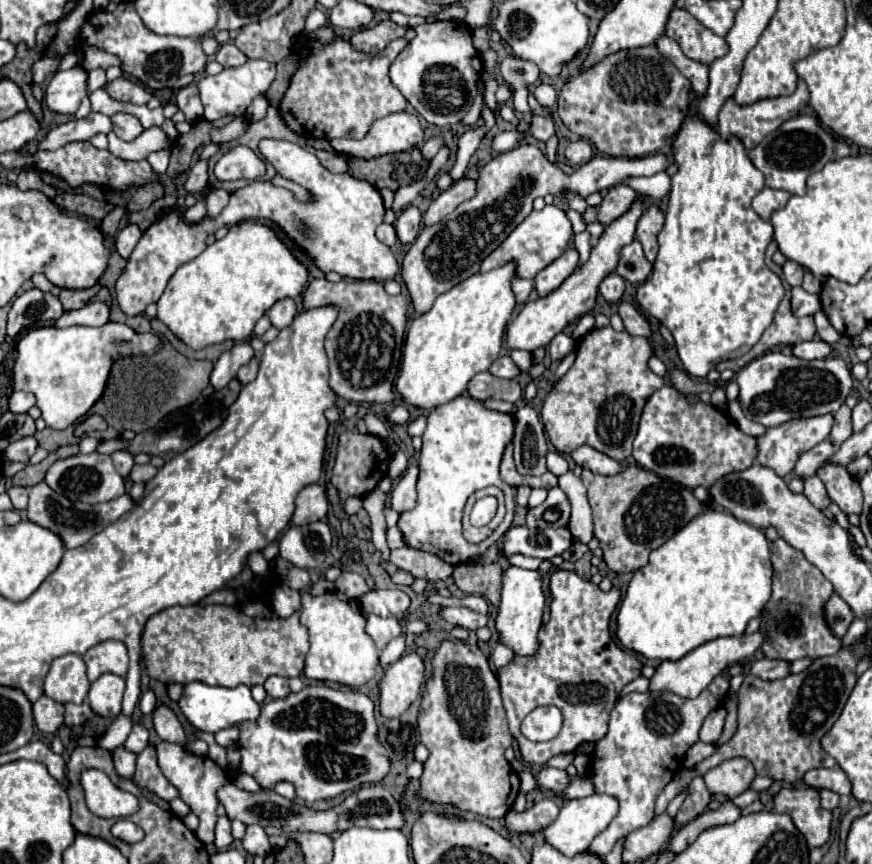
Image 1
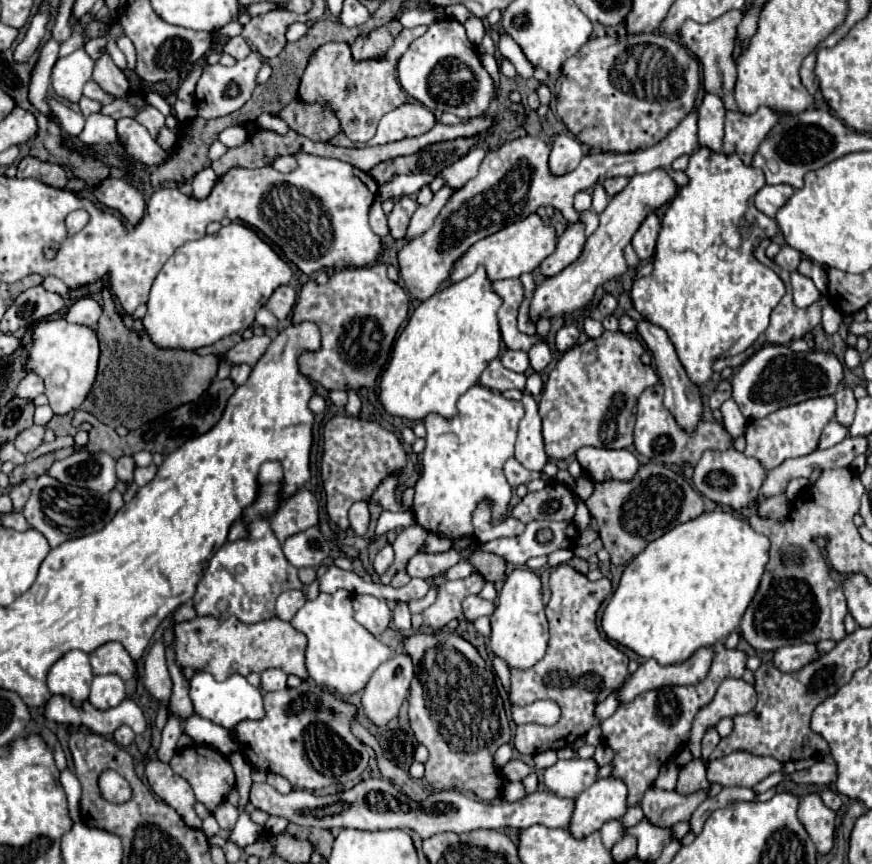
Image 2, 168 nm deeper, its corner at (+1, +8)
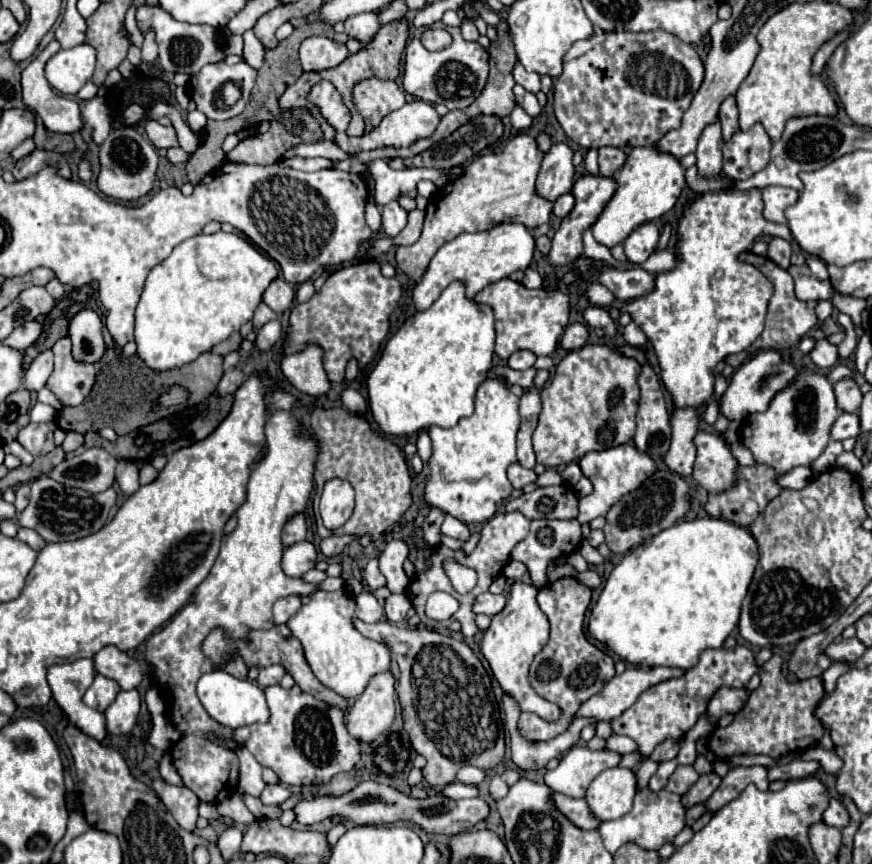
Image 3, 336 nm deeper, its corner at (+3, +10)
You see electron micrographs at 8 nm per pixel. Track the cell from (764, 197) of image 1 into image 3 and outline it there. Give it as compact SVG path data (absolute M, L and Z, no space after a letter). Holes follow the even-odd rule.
M765 187L763 189L763 203L765 203L765 209L763 209L763 217L767 221L773 221L773 223L785 223L785 209L791 207L793 203L797 203L799 199L799 193L795 189L789 189L789 187Z

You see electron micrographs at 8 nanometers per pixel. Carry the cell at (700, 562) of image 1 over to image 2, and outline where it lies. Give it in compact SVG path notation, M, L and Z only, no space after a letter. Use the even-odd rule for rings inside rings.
M723 511L703 513L651 541L625 567L621 581L603 611L601 629L611 641L629 647L643 659L657 659L659 665L683 663L697 649L727 639L731 631L739 627L739 621L759 587L767 559L769 539L753 531L745 519Z

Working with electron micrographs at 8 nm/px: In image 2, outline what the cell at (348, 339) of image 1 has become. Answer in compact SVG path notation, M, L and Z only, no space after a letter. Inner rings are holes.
M377 261L371 267L343 269L325 285L309 281L303 285L293 309L291 323L313 321L321 327L321 349L303 351L297 359L299 371L315 383L331 389L373 387L385 367L393 339L409 313L409 297L387 277L387 265Z

